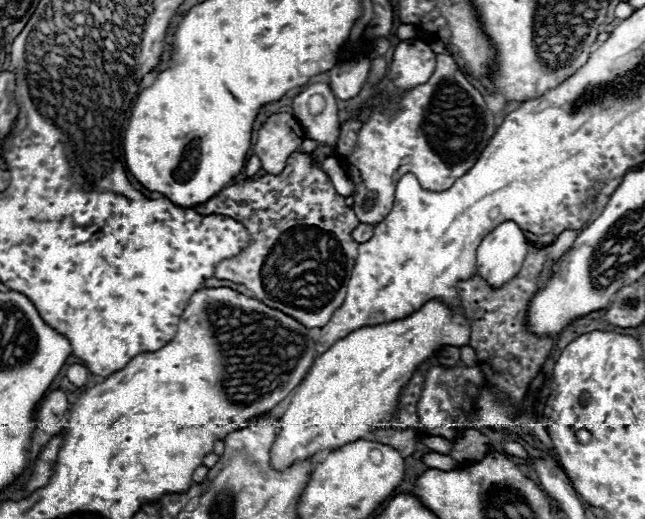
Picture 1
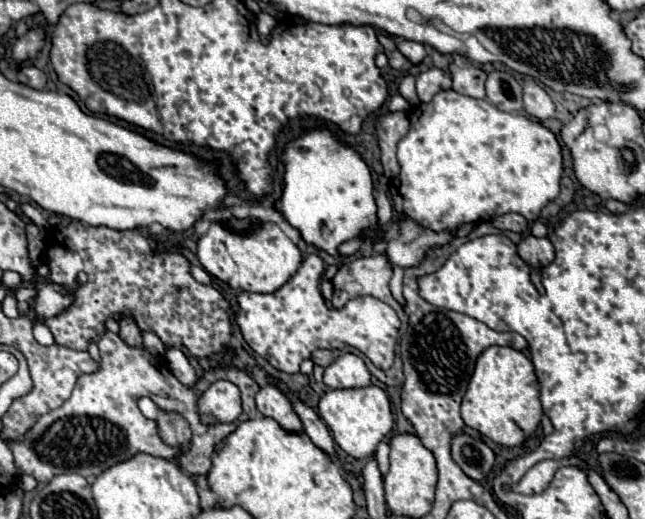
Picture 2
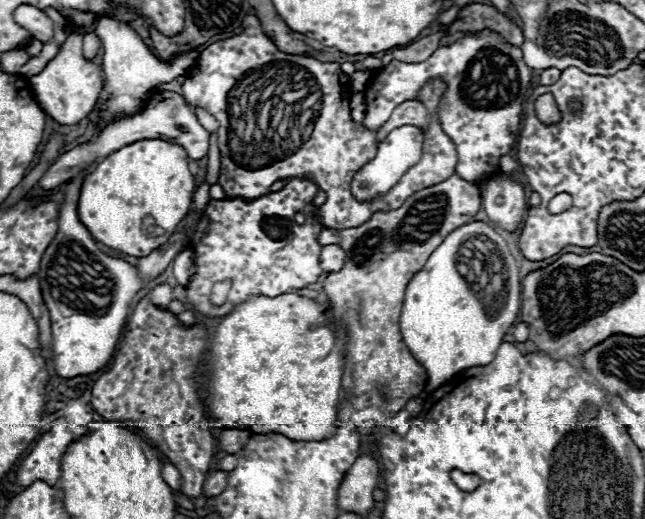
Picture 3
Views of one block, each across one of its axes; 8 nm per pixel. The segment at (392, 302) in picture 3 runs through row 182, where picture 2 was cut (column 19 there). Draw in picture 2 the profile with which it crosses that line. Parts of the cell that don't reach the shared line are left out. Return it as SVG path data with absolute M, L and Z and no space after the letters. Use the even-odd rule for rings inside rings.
M106 332L98 340L98 348L102 356L100 368L92 374L82 374L72 390L72 396L60 408L36 418L34 426L24 434L22 440L8 442L8 448L14 454L14 464L20 470L20 474L30 474L32 478L36 478L36 482L50 482L54 476L66 472L76 472L84 478L98 476L106 468L126 458L132 458L138 452L172 458L176 450L168 448L160 440L154 422L144 418L142 412L138 410L136 398L140 396L150 396L162 410L180 412L188 420L192 428L192 444L188 454L180 456L180 466L188 474L208 474L212 466L212 452L216 448L216 442L222 442L228 434L232 434L240 422L258 416L254 396L260 386L242 370L236 368L208 370L204 378L198 380L198 384L190 390L172 376L164 360L152 358L146 348L126 346L118 334ZM218 380L230 380L240 388L242 414L234 424L210 426L200 422L198 398L204 394L206 386Z

